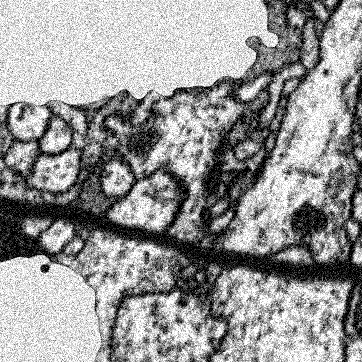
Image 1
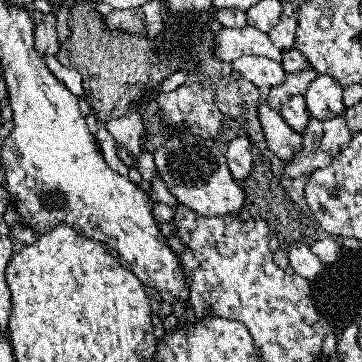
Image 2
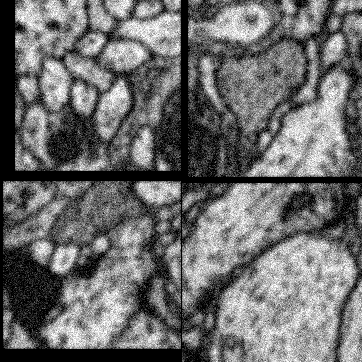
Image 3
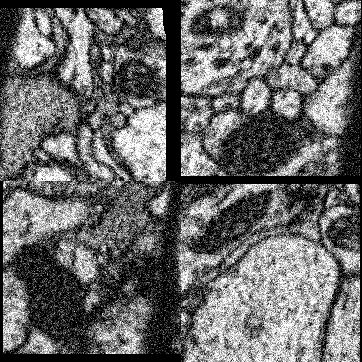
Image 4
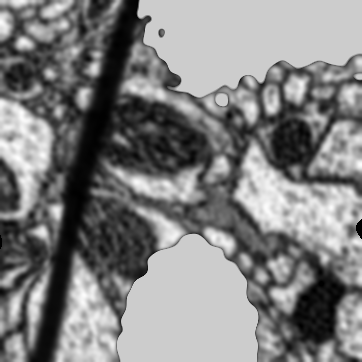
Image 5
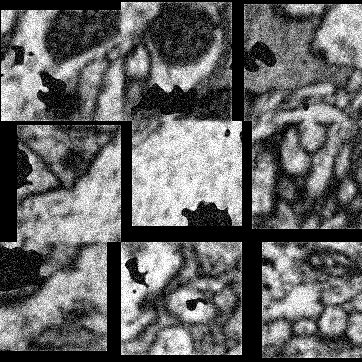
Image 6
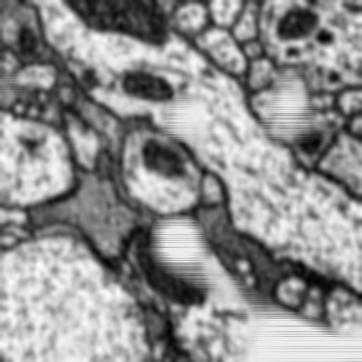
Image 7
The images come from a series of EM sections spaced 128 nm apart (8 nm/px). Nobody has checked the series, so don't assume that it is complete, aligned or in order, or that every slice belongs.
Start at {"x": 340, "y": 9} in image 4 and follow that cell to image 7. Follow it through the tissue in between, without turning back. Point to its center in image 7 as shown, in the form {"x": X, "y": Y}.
{"x": 190, "y": 17}

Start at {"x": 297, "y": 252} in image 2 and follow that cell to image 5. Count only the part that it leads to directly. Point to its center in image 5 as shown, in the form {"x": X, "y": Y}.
{"x": 280, "y": 269}

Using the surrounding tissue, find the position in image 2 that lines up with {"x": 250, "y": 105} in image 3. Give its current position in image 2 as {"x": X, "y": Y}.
{"x": 117, "y": 109}

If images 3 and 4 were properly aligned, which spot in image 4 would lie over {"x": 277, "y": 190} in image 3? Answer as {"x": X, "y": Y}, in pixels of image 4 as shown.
{"x": 254, "y": 191}

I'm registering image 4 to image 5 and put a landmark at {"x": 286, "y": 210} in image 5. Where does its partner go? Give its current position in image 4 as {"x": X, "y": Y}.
{"x": 81, "y": 211}

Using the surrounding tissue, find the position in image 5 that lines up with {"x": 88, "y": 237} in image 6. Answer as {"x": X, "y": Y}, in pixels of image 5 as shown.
{"x": 277, "y": 223}

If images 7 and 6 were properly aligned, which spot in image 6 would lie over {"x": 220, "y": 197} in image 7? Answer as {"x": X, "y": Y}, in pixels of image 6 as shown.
{"x": 137, "y": 78}

